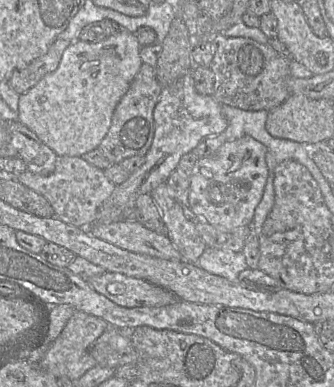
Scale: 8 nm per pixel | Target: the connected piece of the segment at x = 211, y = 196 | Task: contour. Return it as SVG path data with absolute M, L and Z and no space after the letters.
M251 136L226 141L213 155L199 159L189 178L186 210L189 215L202 216L207 223L221 231L233 231L250 226L257 205L260 203L268 178L267 148Z

